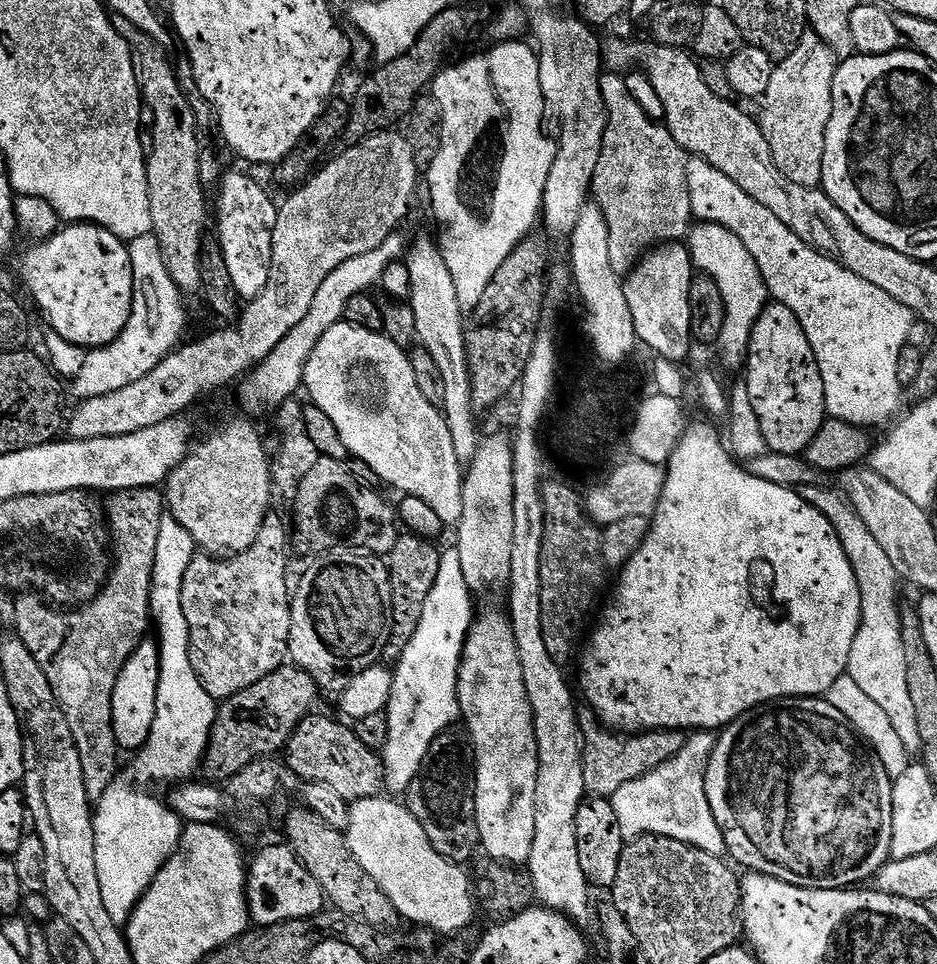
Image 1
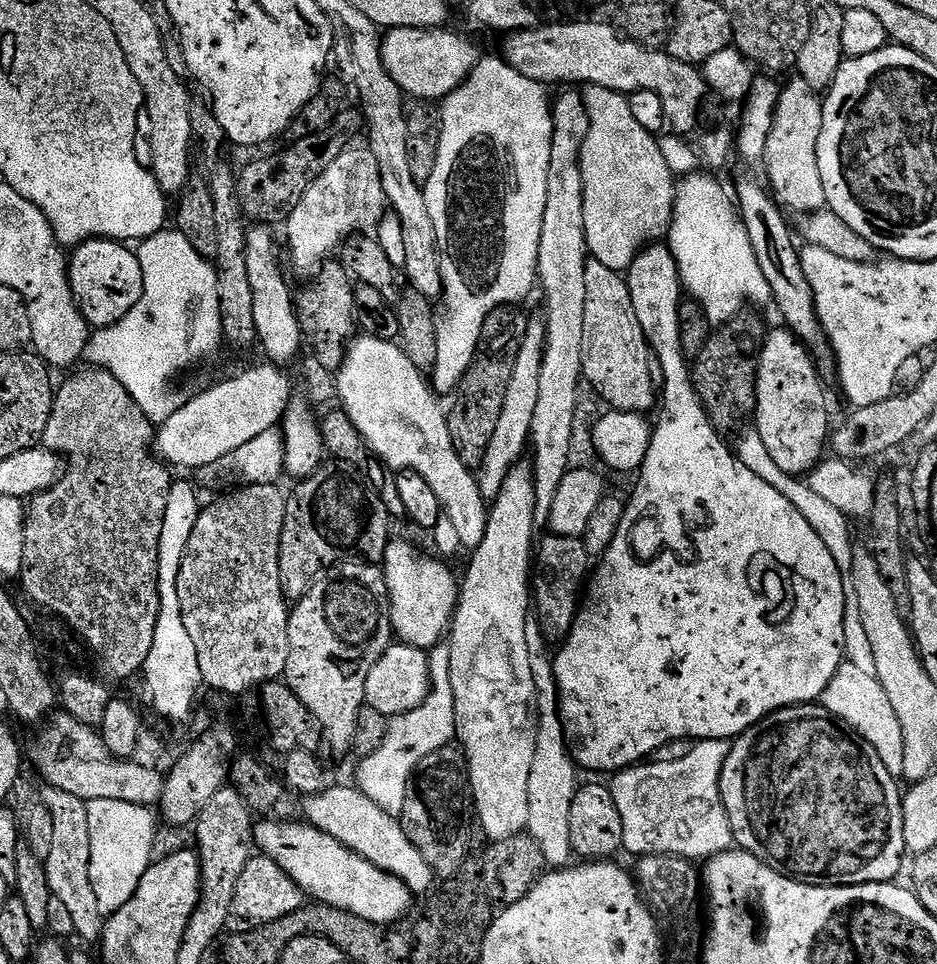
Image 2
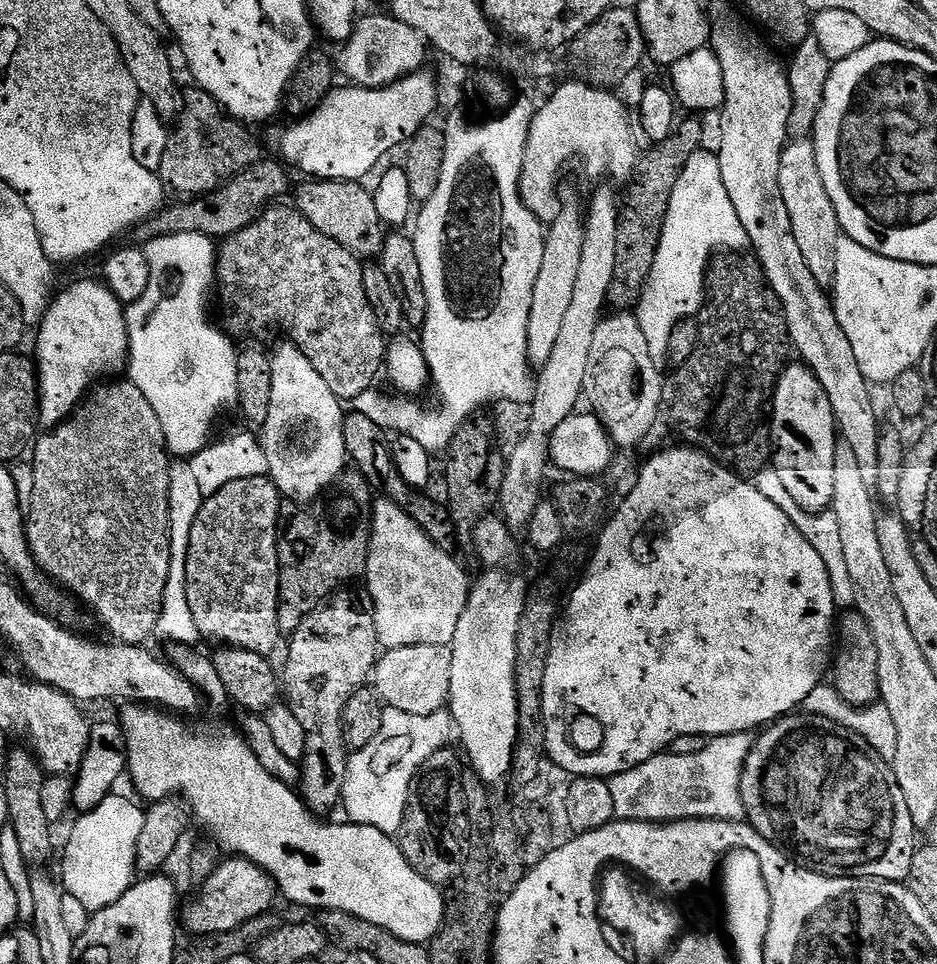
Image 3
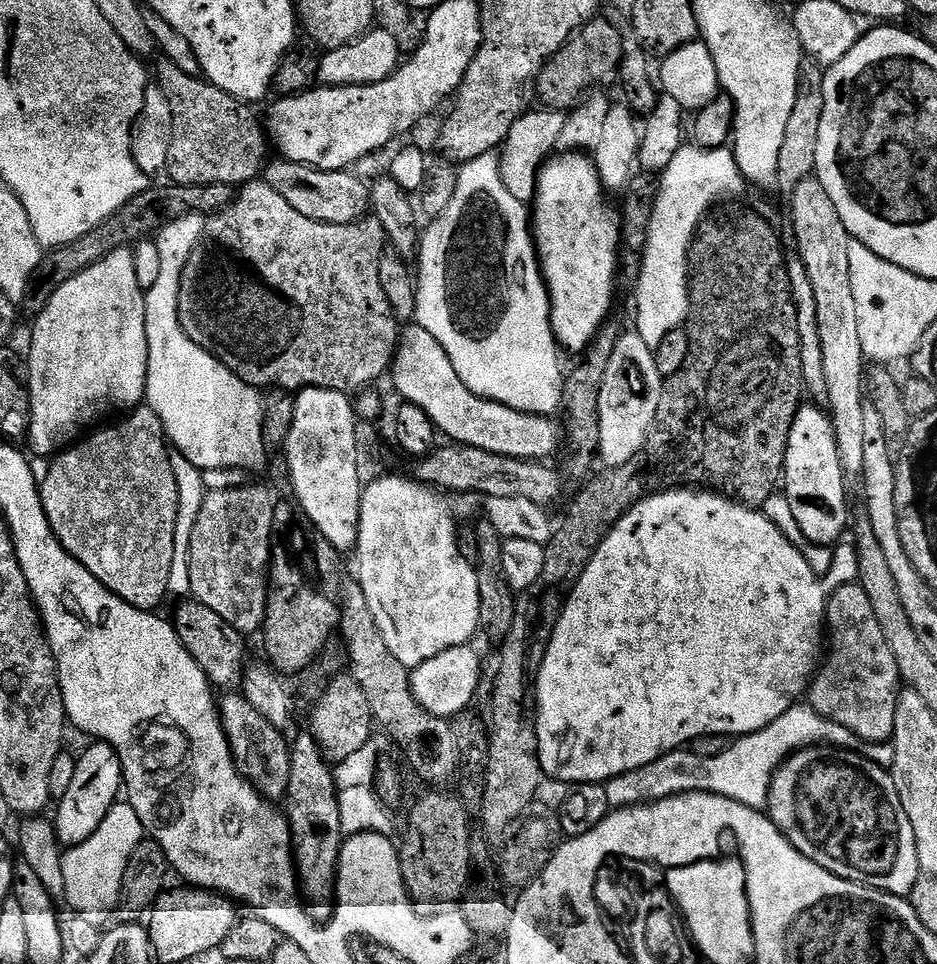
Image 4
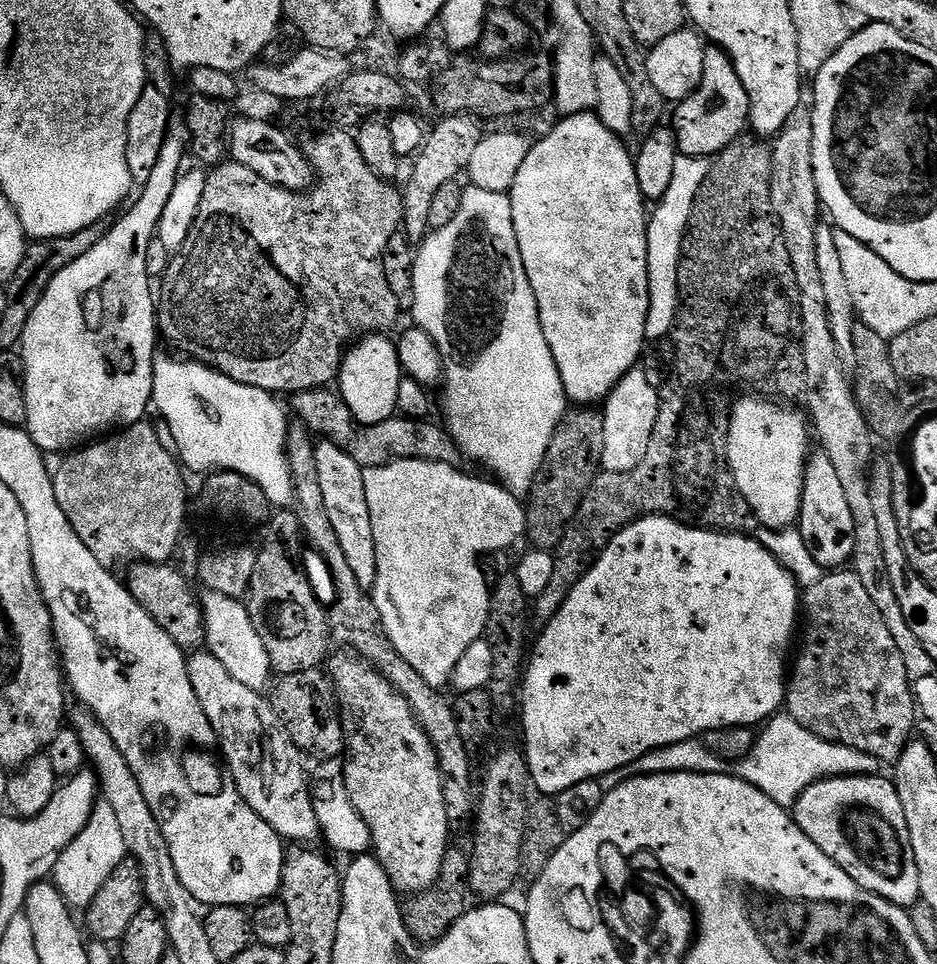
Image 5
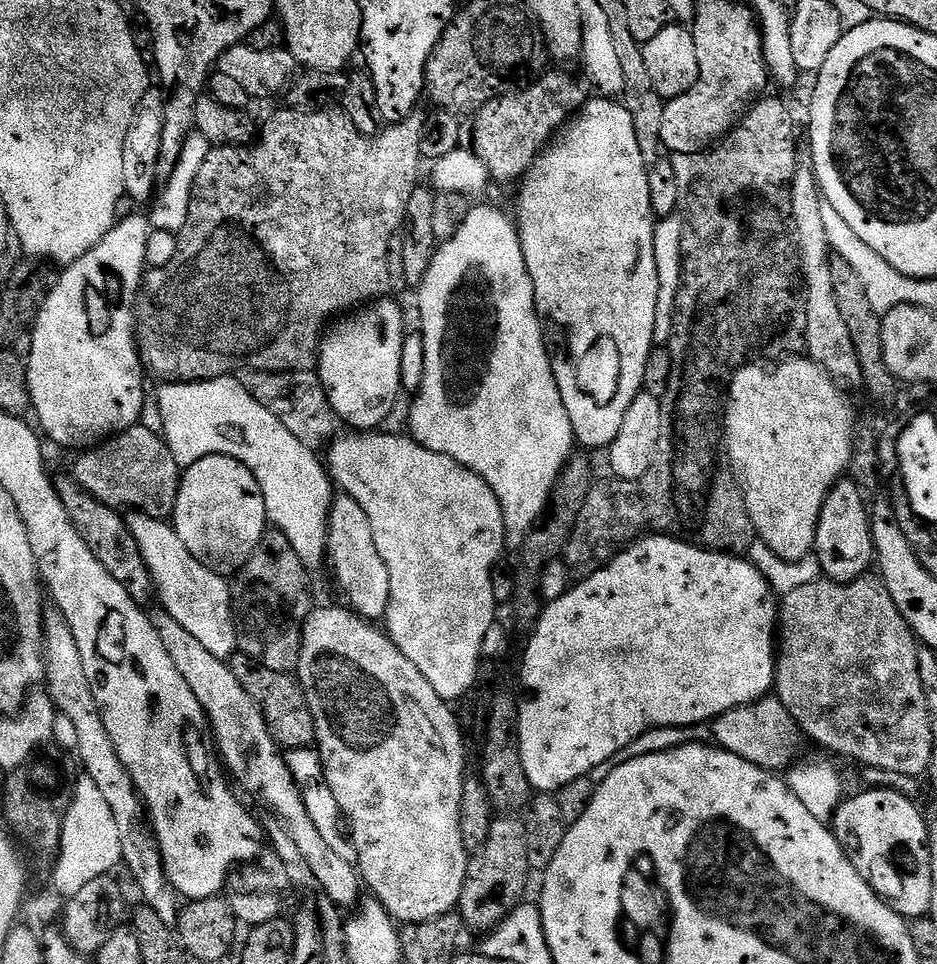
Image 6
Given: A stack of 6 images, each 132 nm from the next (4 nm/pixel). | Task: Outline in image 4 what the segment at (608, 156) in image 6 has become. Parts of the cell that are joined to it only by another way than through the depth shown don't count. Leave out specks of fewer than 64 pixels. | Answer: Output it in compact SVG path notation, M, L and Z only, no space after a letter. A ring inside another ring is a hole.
M565 151L563 154L553 155L545 160L544 167L540 169L540 174L536 178L536 196L534 207L530 212L530 224L534 229L536 255L540 261L540 270L544 273L544 285L548 288L548 301L552 304L552 333L556 335L557 345L565 353L583 353L584 349L592 343L592 339L599 334L601 328L604 327L609 319L608 312L612 308L612 299L616 296L616 271L620 268L620 252L622 248L622 220L618 215L617 209L615 212L614 209L608 206L608 200L604 196L608 197L605 186L600 180L599 172L593 161L583 151Z

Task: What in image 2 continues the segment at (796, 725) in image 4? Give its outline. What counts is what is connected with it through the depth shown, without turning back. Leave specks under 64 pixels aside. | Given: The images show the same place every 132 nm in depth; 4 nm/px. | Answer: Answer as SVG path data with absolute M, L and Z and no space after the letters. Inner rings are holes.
M701 740L693 743L690 754L686 754L686 758L678 758L678 762L641 762L615 773L610 787L614 806L618 806L618 814L622 814L623 851L633 852L636 858L672 855L691 862L704 862L729 851L733 847L732 820L720 793L720 779L724 776L724 763L732 752L732 746L727 740Z

